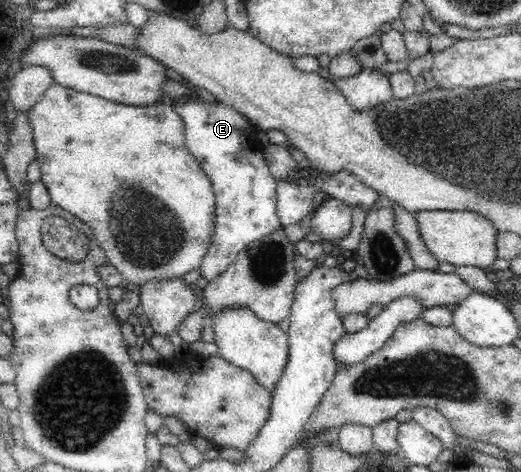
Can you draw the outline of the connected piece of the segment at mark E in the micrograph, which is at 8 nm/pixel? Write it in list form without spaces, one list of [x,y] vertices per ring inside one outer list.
[[[180,96],[171,106],[179,118],[183,119],[186,147],[202,165],[202,169],[211,180],[216,196],[213,242],[199,266],[200,276],[210,283],[237,260],[238,254],[249,243],[261,240],[283,228],[277,212],[278,180],[271,174],[270,165],[266,163],[266,157],[262,153],[263,145],[257,140],[259,130],[246,119],[246,116],[243,116],[242,112],[217,99],[215,103],[204,102],[200,97],[193,96],[190,101],[183,101],[185,100]]]

